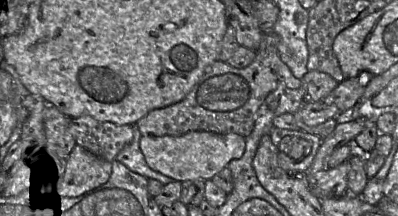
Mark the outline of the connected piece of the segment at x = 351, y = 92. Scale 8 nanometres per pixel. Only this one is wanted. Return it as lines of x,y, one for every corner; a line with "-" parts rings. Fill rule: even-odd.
368,70
361,71
355,77
345,78
324,99
327,104
336,105
340,111
351,109
361,101
365,87
373,77

